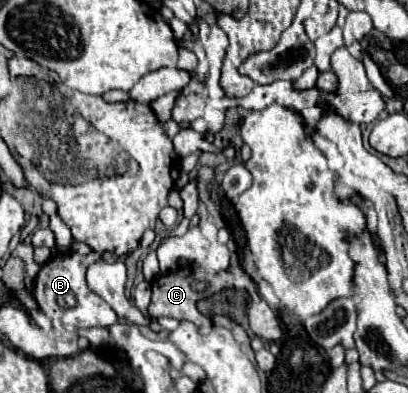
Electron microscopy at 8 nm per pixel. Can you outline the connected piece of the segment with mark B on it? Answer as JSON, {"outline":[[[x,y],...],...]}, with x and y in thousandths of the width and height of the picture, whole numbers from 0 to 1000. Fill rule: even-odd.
{"outline":[[[179,639],[179,644],[140,644],[140,654],[130,654],[110,674],[100,674],[100,690],[86,705],[81,751],[86,751],[100,791],[125,812],[130,832],[174,827],[174,832],[218,837],[218,832],[267,832],[267,827],[287,822],[282,791],[238,746],[228,746],[208,715],[213,674],[223,674],[228,664],[243,664],[243,659],[248,659],[243,644],[194,649]]]}

